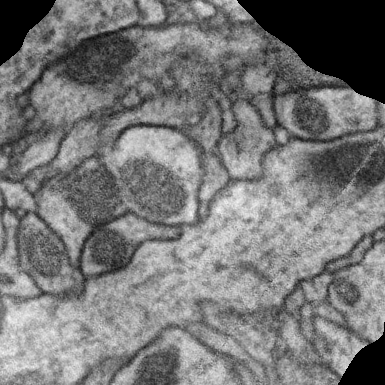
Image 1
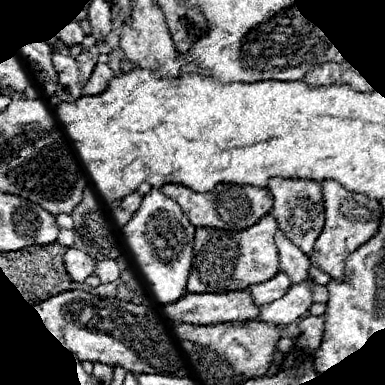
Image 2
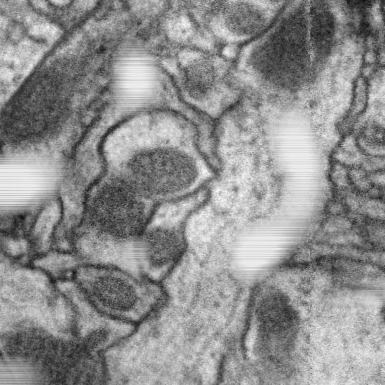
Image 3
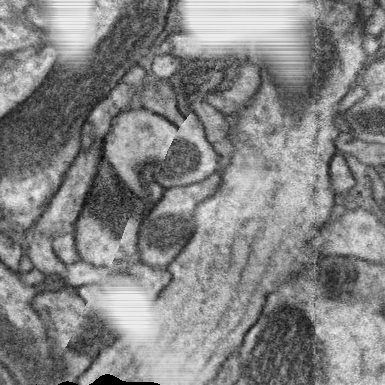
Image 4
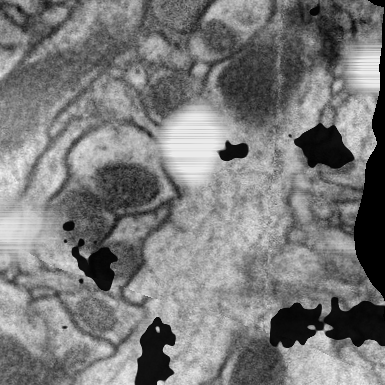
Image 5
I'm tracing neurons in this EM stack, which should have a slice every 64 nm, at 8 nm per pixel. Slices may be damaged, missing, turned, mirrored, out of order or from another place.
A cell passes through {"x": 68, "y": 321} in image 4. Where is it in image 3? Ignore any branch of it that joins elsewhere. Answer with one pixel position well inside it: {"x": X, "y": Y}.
{"x": 96, "y": 330}

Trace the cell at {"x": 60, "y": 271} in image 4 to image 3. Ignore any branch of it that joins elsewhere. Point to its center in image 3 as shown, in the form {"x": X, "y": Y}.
{"x": 43, "y": 230}

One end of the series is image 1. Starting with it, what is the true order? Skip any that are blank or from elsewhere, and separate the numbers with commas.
1, 3, 5, 2, 4

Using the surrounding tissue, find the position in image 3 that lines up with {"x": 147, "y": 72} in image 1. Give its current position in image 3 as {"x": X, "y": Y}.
{"x": 83, "y": 85}

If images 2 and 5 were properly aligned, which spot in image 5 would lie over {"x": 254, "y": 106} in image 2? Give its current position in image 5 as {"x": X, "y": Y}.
{"x": 216, "y": 334}

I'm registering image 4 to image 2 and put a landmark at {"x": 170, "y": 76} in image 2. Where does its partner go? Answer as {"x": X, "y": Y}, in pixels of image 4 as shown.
{"x": 309, "y": 235}

